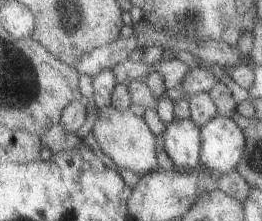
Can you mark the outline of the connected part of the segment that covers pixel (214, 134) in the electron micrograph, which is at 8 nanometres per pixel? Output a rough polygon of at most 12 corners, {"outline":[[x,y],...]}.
{"outline":[[217,114],[201,127],[201,168],[228,174],[246,135]]}

